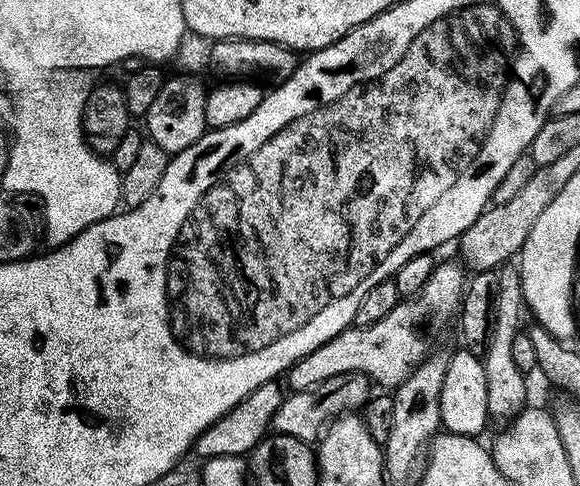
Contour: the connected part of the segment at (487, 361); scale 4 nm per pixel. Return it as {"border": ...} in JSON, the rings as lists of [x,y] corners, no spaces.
{"border":[[[512,266],[499,269],[500,281],[494,284],[494,315],[492,318],[492,337],[488,340],[488,349],[484,351],[483,362],[486,370],[486,402],[488,414],[493,421],[511,421],[516,413],[526,407],[524,400],[528,396],[526,374],[514,362],[514,338],[521,335],[520,315],[525,315],[526,305],[519,271]]]}

